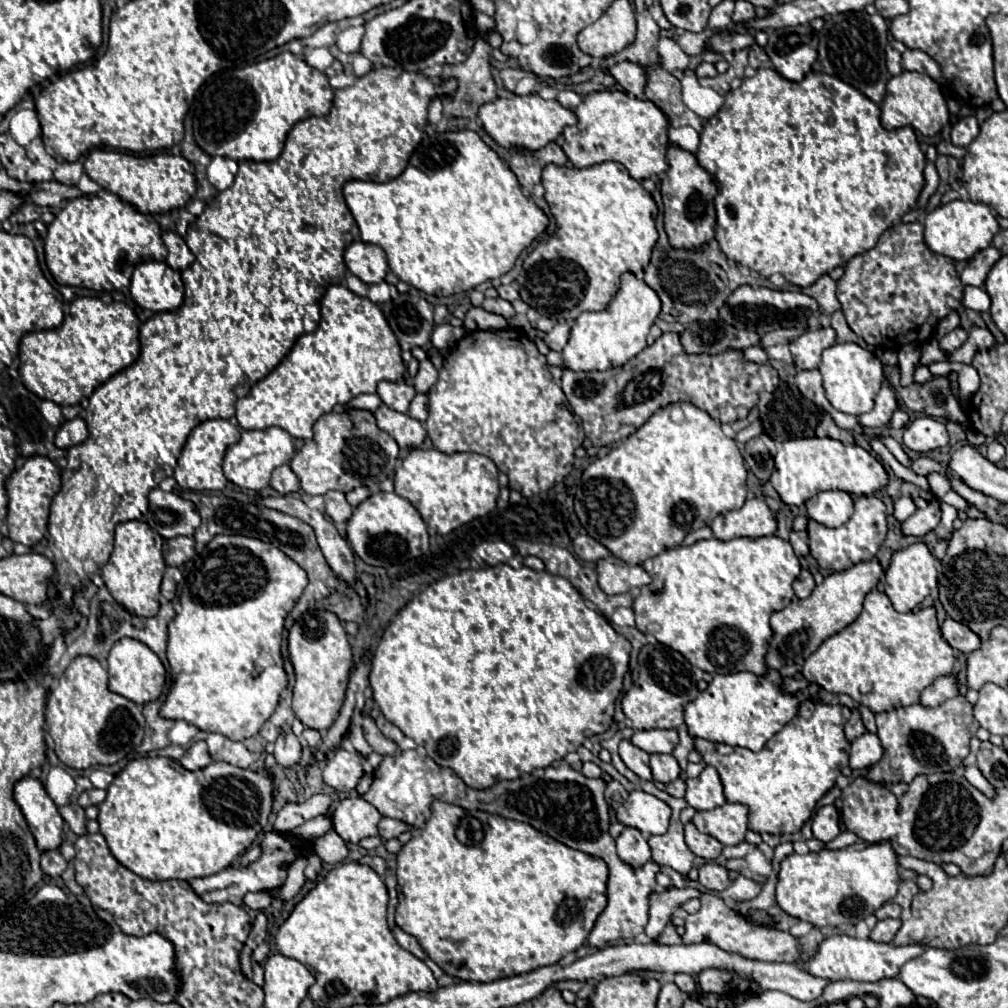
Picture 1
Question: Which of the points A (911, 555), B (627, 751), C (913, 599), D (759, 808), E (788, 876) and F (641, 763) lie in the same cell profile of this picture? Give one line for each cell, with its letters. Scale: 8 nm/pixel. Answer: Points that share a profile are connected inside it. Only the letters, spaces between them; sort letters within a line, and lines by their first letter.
A C
B F
D
E

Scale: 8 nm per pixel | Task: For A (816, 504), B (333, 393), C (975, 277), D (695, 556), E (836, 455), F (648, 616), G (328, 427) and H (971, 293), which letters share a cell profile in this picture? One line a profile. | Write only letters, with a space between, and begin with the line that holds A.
A
B
C
D F
E
G
H

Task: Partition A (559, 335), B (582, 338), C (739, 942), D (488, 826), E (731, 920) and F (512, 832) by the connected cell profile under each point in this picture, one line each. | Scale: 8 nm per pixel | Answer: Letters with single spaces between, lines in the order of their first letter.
A
B
C E
D F

